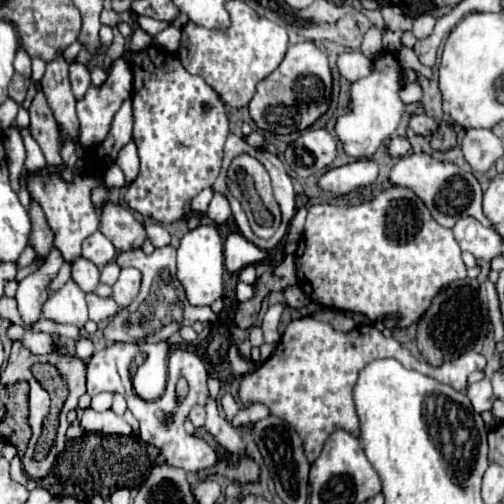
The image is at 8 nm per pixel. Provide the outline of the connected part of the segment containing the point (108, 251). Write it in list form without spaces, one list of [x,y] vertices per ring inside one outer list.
[[[96,231],[94,235],[90,235],[84,245],[82,245],[82,257],[86,257],[88,261],[92,261],[98,267],[104,267],[106,263],[110,263],[116,255],[116,249],[112,245],[112,241],[102,235],[100,231]]]

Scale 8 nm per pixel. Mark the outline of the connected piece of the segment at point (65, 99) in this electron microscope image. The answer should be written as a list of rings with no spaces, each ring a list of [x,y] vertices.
[[[56,55],[56,59],[46,63],[46,73],[40,81],[42,91],[48,99],[48,105],[54,111],[54,117],[62,129],[64,137],[78,135],[78,119],[76,119],[76,99],[70,89],[68,79],[68,63],[64,55]]]

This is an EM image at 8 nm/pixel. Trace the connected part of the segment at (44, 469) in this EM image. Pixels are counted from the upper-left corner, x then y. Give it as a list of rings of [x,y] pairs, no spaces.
[[[32,437],[32,443],[34,443],[34,445],[26,451],[22,463],[24,463],[26,473],[28,473],[32,479],[42,479],[44,475],[48,475],[48,471],[52,471],[52,465],[54,465],[54,461],[56,461],[56,455],[50,455],[50,457],[46,457],[44,461],[34,461],[36,439],[38,439],[38,437]]]

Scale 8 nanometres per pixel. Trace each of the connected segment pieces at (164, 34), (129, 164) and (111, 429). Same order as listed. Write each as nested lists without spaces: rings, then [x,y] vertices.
[[[168,25],[164,31],[160,31],[154,37],[154,45],[168,51],[168,53],[176,53],[178,51],[178,43],[180,43],[180,29]]]
[[[132,141],[120,149],[116,163],[124,171],[126,181],[132,183],[136,179],[136,175],[138,175],[138,153],[136,153],[136,145]]]
[[[86,409],[80,417],[80,425],[88,433],[106,433],[106,435],[130,435],[130,425],[118,417],[114,411],[96,413],[94,409]]]

